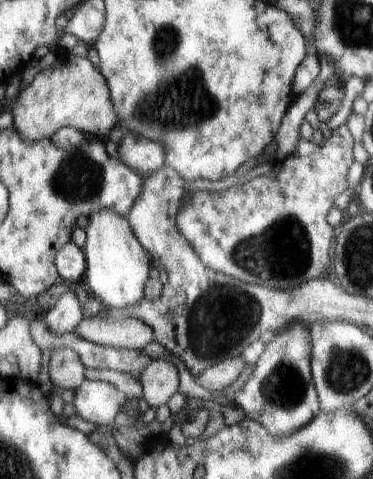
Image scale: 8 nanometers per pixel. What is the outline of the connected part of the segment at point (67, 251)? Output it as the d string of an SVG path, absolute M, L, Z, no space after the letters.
M71 240L57 252L56 265L62 280L70 285L83 283L86 274L86 258L83 249Z

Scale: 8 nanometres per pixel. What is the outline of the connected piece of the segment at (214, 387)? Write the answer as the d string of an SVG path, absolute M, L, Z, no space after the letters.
M241 356L234 357L208 368L200 376L196 376L195 381L210 392L222 393L224 388L230 386L240 376L245 365Z

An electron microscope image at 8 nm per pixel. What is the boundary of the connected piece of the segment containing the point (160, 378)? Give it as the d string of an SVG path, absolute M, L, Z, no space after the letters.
M167 359L151 360L138 379L143 397L154 409L166 404L178 390L178 370Z

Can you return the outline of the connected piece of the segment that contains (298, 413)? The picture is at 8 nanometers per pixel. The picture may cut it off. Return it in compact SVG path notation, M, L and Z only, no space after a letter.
M294 324L265 344L244 387L232 398L248 419L265 425L274 436L288 436L304 428L320 413L320 401L312 375L313 341L309 326Z

